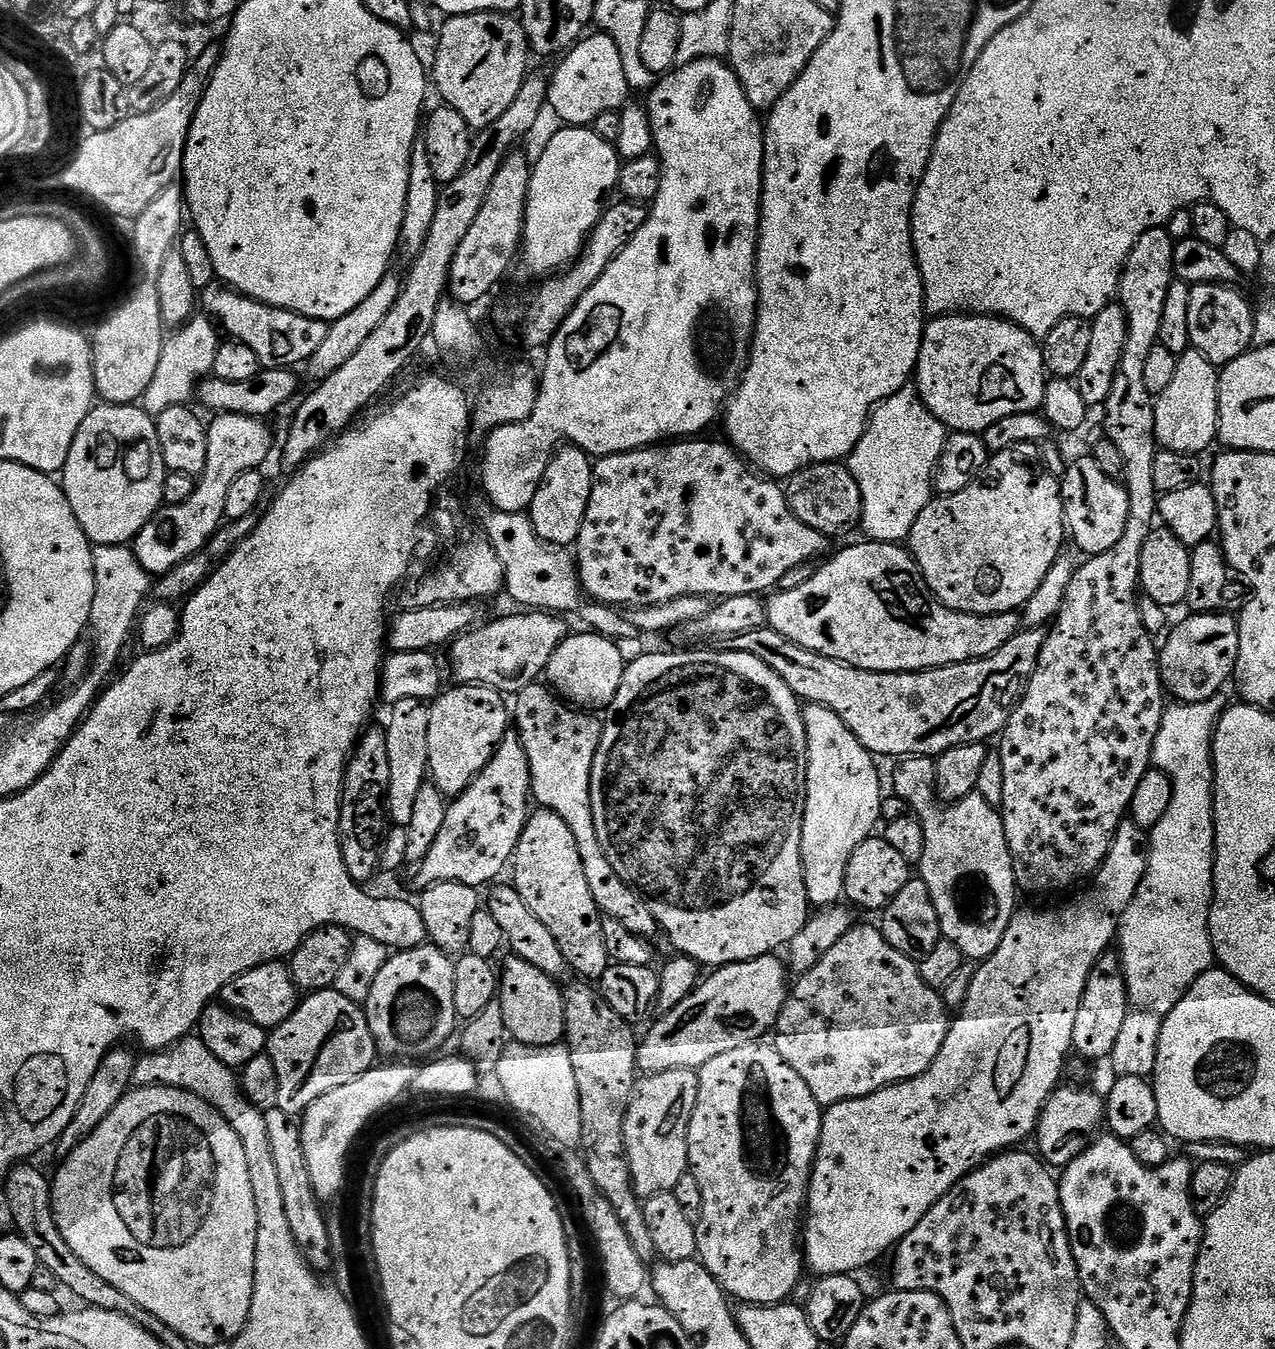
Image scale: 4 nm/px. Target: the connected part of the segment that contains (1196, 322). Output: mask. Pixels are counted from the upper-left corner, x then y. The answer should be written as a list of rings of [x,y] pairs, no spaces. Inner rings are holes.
[[[1193,284],[1190,287],[1190,345],[1195,351],[1202,354],[1202,358],[1206,358],[1212,364],[1223,366],[1234,362],[1234,358],[1238,358],[1243,352],[1249,351],[1253,347],[1252,339],[1254,338],[1254,330],[1256,329],[1256,313],[1253,305],[1248,305],[1248,300],[1239,292],[1239,287],[1229,286],[1227,284]]]

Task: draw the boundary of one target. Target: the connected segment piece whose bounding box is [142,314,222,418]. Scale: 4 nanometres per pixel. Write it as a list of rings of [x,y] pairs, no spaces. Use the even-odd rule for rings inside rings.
[[[203,314],[193,316],[179,330],[173,331],[162,346],[158,370],[154,370],[150,386],[146,386],[146,394],[142,401],[144,411],[155,418],[162,414],[162,410],[170,410],[170,406],[191,405],[201,382],[212,376],[214,354],[218,354],[221,343],[222,336],[217,325]]]

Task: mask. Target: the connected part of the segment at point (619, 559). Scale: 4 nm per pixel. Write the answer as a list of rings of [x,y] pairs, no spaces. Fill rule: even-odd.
[[[684,438],[679,442],[661,442],[647,448],[636,448],[632,452],[601,456],[593,463],[590,506],[586,506],[586,518],[582,518],[582,530],[578,530],[578,538],[574,545],[580,587],[589,601],[619,610],[635,610],[646,606],[658,606],[662,602],[670,602],[674,598],[686,598],[687,596],[707,596],[709,598],[755,596],[775,589],[776,583],[783,574],[789,573],[800,563],[813,563],[816,560],[815,556],[825,555],[823,552],[830,544],[829,537],[818,534],[818,530],[810,530],[806,522],[798,522],[798,518],[794,518],[784,497],[784,489],[779,483],[765,478],[759,471],[749,467],[744,457],[730,444],[726,442],[719,444],[716,440],[704,439]]]

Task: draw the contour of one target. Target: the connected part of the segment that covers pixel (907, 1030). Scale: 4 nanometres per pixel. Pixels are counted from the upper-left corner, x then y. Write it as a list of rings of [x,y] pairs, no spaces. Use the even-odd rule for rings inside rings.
[[[857,923],[846,935],[838,938],[838,943],[830,946],[830,950],[826,950],[826,954],[822,954],[822,962],[815,964],[810,971],[803,973],[797,980],[800,981],[797,984],[795,981],[791,985],[788,1000],[784,1003],[784,1009],[776,1023],[774,1047],[778,1050],[778,1054],[782,1054],[782,1058],[786,1058],[788,1065],[797,1072],[798,1078],[802,1078],[802,1082],[806,1082],[806,1086],[810,1086],[810,1094],[814,1094],[814,1098],[821,1106],[857,1100],[863,1096],[874,1094],[879,1088],[888,1088],[892,1084],[902,1083],[903,1080],[918,1078],[931,1066],[934,1058],[938,1058],[938,1050],[942,1050],[948,1037],[950,1010],[944,1005],[943,995],[937,989],[926,986],[926,982],[922,982],[919,963],[911,960],[906,954],[894,950],[894,946],[887,944],[879,927],[872,925],[871,928],[868,924]]]

